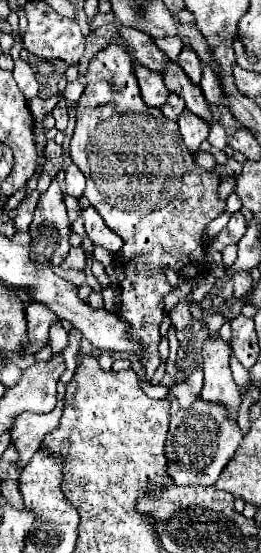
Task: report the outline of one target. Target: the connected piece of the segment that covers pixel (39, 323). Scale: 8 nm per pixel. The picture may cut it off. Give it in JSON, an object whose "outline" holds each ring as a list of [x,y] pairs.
{"outline":[[[32,302],[26,308],[26,318],[28,318],[30,346],[22,352],[22,356],[32,356],[44,346],[44,342],[48,342],[48,328],[52,322],[58,322],[58,318],[54,312],[44,308],[44,304],[36,304],[36,302]]]}

